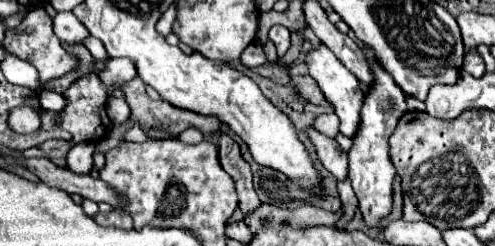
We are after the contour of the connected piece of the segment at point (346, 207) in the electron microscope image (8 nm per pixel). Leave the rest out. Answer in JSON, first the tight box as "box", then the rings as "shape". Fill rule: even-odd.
{"box":[335,180,359,228],"shape":[[[347,180],[347,182],[339,182],[337,188],[339,188],[341,202],[343,202],[343,214],[341,214],[341,218],[335,222],[335,228],[345,228],[345,226],[351,222],[351,218],[355,216],[355,210],[357,210],[359,204],[357,204],[357,196],[355,196],[349,180]]]}

